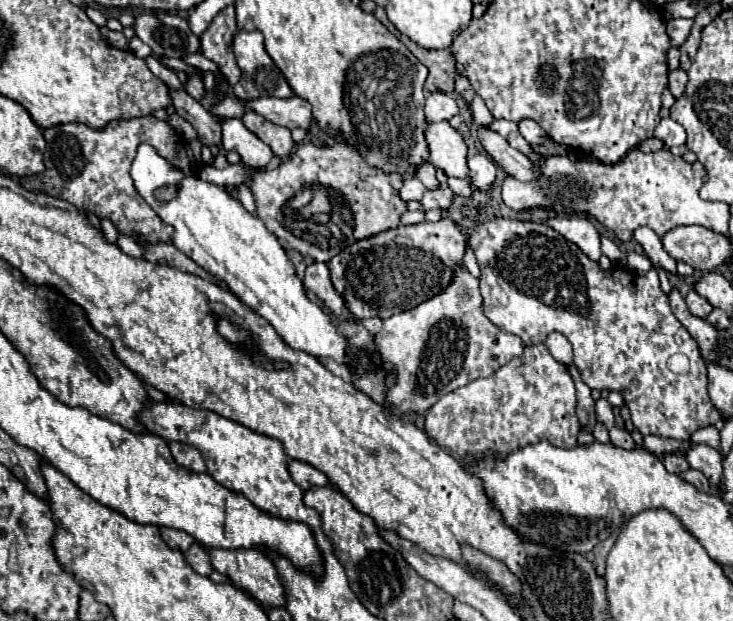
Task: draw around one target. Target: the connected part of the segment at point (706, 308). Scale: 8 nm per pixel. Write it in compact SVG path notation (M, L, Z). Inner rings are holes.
M690 290L690 292L688 292L686 304L688 304L690 312L692 312L694 316L698 316L698 318L706 318L706 316L712 312L712 304L710 304L704 296L700 296L696 290Z

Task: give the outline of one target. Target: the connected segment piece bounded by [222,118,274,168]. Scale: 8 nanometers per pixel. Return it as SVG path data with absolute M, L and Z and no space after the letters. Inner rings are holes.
M228 118L222 122L222 144L226 150L236 150L242 162L252 168L264 168L274 152L256 134L252 134L240 118Z

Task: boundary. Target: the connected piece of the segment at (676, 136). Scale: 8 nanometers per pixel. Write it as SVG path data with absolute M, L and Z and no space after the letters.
M662 118L660 120L660 124L654 130L654 138L662 140L664 146L668 146L668 148L684 146L686 144L686 132L684 132L684 128L678 122L674 122L672 118Z

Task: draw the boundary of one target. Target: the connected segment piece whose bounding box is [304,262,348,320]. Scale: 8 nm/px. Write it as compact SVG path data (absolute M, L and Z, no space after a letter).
M314 262L312 266L306 268L306 276L304 276L304 288L312 290L328 308L330 312L338 318L338 320L348 320L348 316L344 314L346 304L342 300L342 296L334 290L332 282L330 282L330 272L326 264Z

